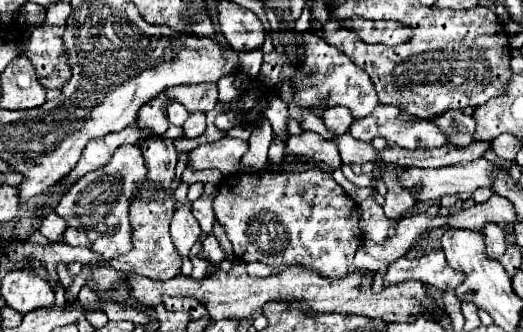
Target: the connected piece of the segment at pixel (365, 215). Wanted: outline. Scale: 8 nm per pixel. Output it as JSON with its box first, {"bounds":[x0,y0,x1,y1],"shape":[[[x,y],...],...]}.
{"bounds":[360,196,390,244],"shape":[[[368,196],[362,204],[360,204],[360,228],[364,232],[364,238],[380,244],[386,242],[388,232],[386,226],[390,226],[382,206],[376,202],[374,196]]]}

